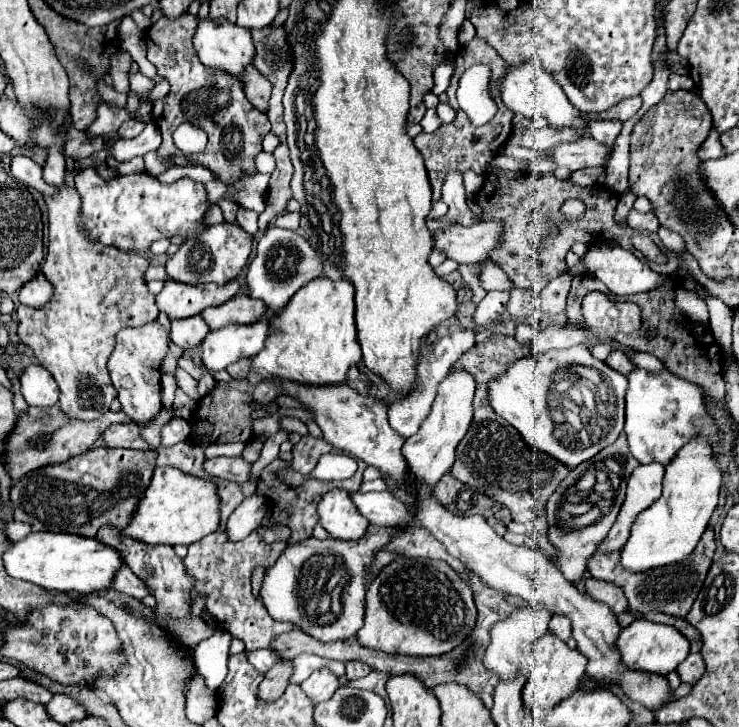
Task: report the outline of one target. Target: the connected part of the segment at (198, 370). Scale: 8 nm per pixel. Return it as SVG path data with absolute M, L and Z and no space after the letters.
M178 360L178 366L180 368L184 368L192 378L196 378L196 380L200 380L204 374L208 374L208 370L204 370L204 366L200 366L200 364L192 364L192 362L188 362L188 360Z

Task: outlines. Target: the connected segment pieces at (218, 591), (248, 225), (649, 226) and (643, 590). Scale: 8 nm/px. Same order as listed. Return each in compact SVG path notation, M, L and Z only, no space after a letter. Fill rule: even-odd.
M212 532L206 538L188 546L188 556L184 558L184 566L188 574L194 574L196 578L194 596L208 594L206 608L214 614L220 628L224 628L234 638L244 642L248 652L258 648L270 648L272 638L276 634L282 634L294 628L294 626L288 626L286 622L272 620L264 610L262 598L256 598L250 586L252 570L256 566L270 568L284 548L286 548L286 542L266 544L260 540L256 532L252 532L244 542L236 542L236 544L228 542L228 538L224 538L224 532Z
M239 208L236 221L240 226L242 226L249 234L255 235L259 229L258 226L258 215L252 211L245 208Z
M630 210L628 212L628 226L636 232L656 232L658 230L658 218L652 212L638 212L638 210Z
M708 526L704 530L696 550L684 562L660 566L654 570L646 570L646 572L630 572L630 570L622 568L622 564L620 564L620 552L622 552L622 548L620 548L614 552L596 552L588 562L588 572L594 578L600 578L600 580L620 586L624 590L632 610L638 610L638 612L654 610L654 612L664 612L670 616L686 616L688 610L692 608L692 602L696 600L696 594L700 592L700 586L704 584L706 572L712 564L714 550L716 550L714 530L712 530L712 526Z

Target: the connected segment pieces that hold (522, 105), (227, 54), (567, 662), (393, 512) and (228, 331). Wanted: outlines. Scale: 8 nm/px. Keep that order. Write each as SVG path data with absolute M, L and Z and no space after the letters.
M522 60L520 64L508 64L508 72L502 78L500 96L502 96L502 102L506 104L506 108L526 116L528 120L546 118L548 124L554 128L574 126L576 132L580 132L580 134L588 130L588 122L580 118L580 110L576 112L576 108L568 102L562 86L542 68L540 60Z
M210 18L198 22L198 30L194 34L194 48L204 66L222 70L236 80L244 76L244 70L254 64L254 56L256 56L256 48L252 44L252 36L248 30L230 22L212 22Z
M550 632L544 638L540 638L540 650L534 650L534 654L536 660L530 666L528 680L522 688L522 704L528 708L538 706L542 710L550 710L576 692L580 678L586 674L586 658L578 650L568 648L562 640L558 640Z
M388 490L384 492L352 492L350 494L354 506L360 510L362 516L368 518L372 524L384 526L410 526L412 516L404 504L400 504Z
M268 318L252 326L224 326L220 330L212 330L202 342L200 360L210 372L226 370L236 360L256 356L264 346L268 330Z

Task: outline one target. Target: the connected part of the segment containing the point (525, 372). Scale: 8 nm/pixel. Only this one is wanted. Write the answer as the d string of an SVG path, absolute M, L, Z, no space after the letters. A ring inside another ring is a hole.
M572 346L566 350L548 350L546 354L526 356L510 364L504 376L496 378L490 384L490 406L498 416L504 416L508 424L512 424L524 442L530 448L546 452L556 458L570 470L580 462L594 458L602 448L610 446L624 428L624 390L626 378L614 370L610 370L604 362L594 360L586 346ZM572 366L586 366L598 370L602 382L596 390L596 408L594 414L582 414L582 410L572 402L558 402L554 396L550 398L554 388L554 376ZM560 430L560 440L556 440L554 432Z

